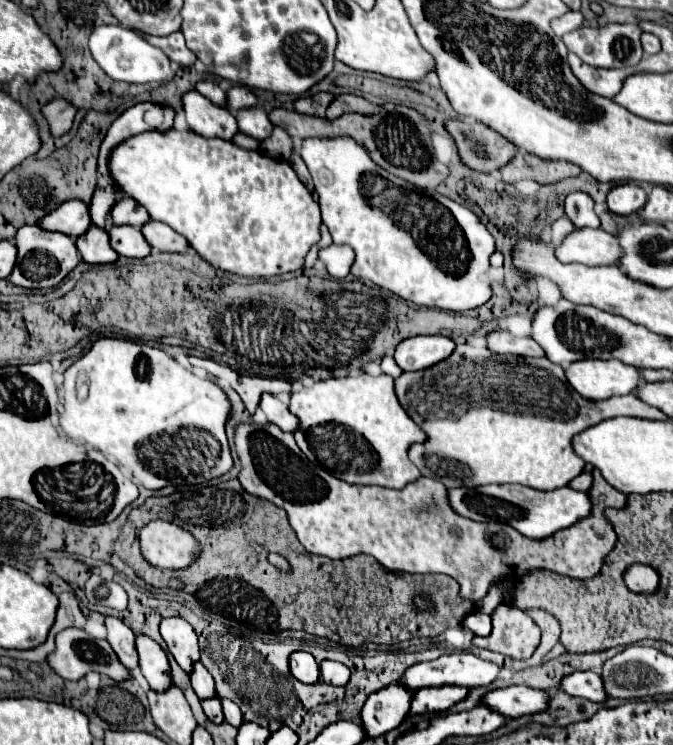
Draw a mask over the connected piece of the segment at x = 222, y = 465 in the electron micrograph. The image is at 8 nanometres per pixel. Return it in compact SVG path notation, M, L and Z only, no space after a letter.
M97 338L91 350L65 370L63 390L61 430L71 440L83 440L83 444L91 444L101 454L115 458L145 488L203 484L233 466L225 436L225 420L231 408L225 392L211 380L199 378L179 366L159 348L127 338Z

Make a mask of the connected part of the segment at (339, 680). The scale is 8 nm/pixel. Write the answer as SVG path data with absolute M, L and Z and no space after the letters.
M323 660L319 664L321 668L321 678L327 682L327 684L333 684L333 686L345 686L349 682L349 668L341 662L333 662L333 660Z

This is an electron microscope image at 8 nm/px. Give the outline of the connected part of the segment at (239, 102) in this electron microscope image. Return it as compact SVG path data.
M233 86L227 90L227 108L231 112L237 112L239 108L245 108L245 106L255 106L255 104L257 104L257 98L255 94L251 94L249 88Z

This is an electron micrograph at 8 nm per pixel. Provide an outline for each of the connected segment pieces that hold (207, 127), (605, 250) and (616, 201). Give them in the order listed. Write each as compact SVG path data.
M197 90L183 94L183 110L187 114L189 128L201 136L219 136L231 140L237 134L233 114L225 106L213 104Z
M577 228L555 250L555 256L561 262L579 262L585 266L617 264L621 260L621 244L617 244L615 234L605 230Z
M619 184L607 194L607 206L613 214L631 216L645 206L647 194L637 184Z

